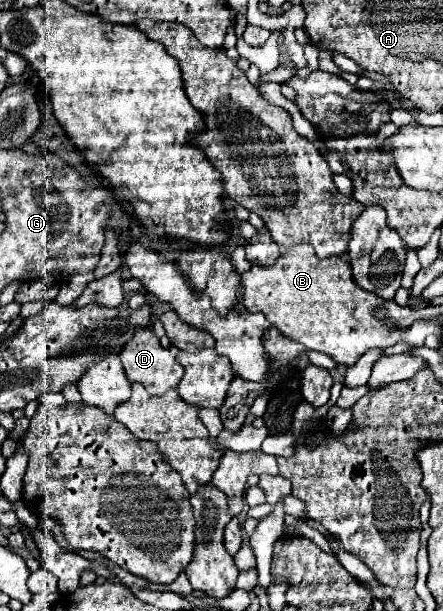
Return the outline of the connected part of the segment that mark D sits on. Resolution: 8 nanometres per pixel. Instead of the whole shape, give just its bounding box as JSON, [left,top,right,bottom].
[119,328,183,396]

